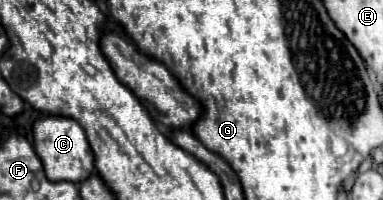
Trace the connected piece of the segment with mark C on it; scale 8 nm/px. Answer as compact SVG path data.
M44 116L34 122L34 150L38 152L46 176L52 182L68 180L68 182L82 182L94 172L94 152L86 140L82 126L74 118L66 116Z

